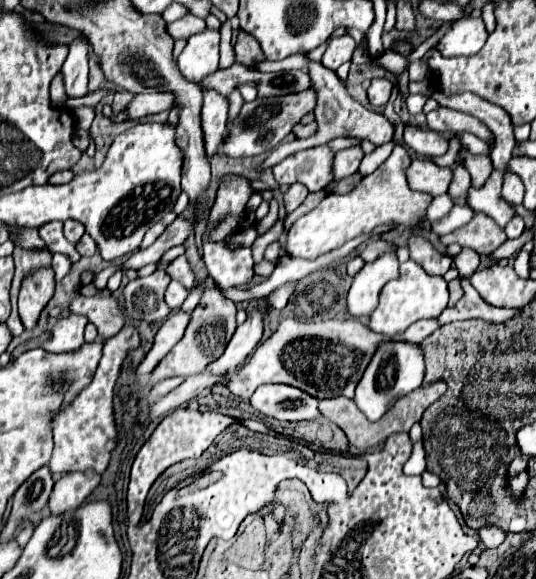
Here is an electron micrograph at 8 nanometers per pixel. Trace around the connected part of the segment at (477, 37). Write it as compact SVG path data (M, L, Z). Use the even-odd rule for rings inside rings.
M468 16L452 24L446 36L436 44L436 50L440 50L448 58L472 56L482 50L486 40L488 40L488 32L484 20Z

